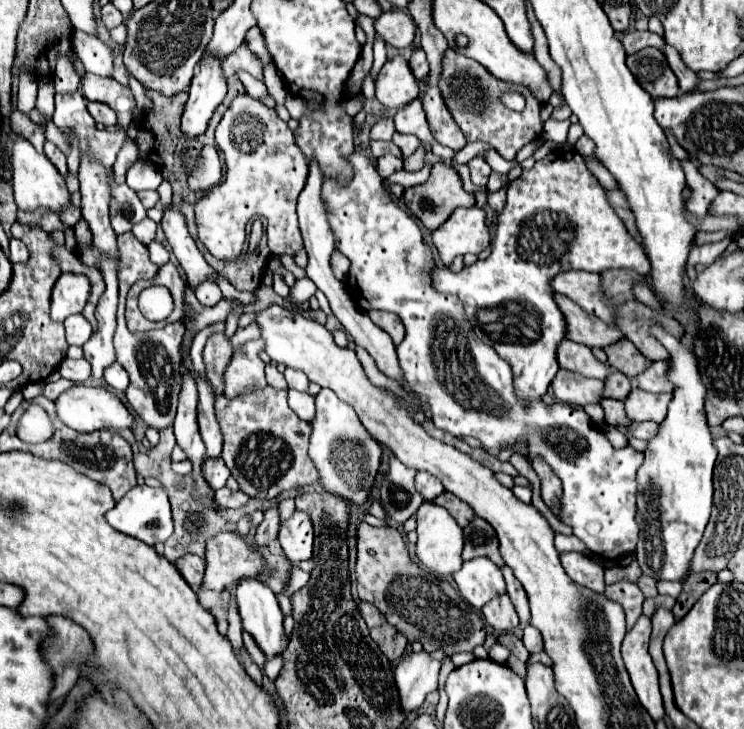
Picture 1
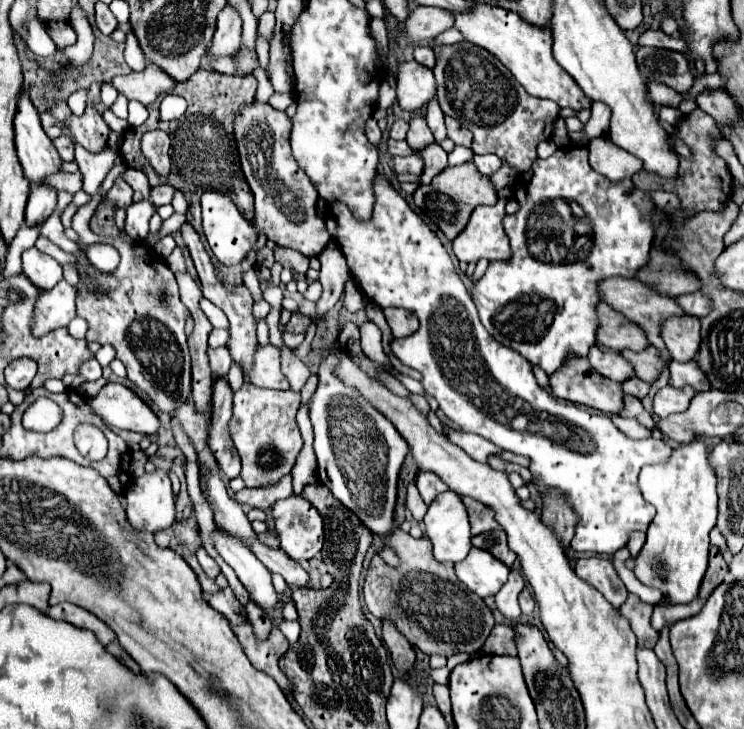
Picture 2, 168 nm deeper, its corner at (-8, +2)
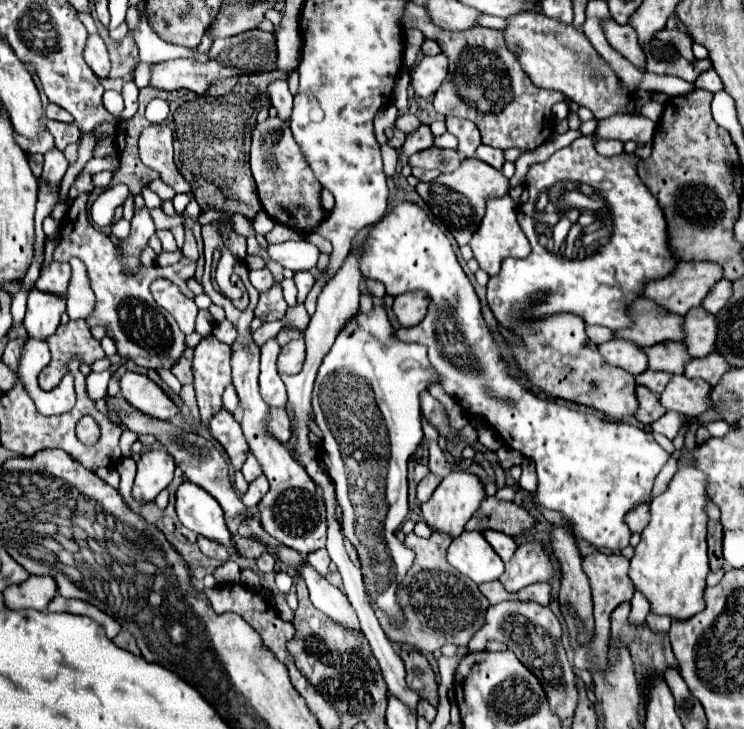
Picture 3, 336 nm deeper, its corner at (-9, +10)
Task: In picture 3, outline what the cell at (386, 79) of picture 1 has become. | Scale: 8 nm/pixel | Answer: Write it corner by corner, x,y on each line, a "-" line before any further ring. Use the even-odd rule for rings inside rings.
442,54
422,56
410,70
410,84
420,98
432,96
448,74
448,58

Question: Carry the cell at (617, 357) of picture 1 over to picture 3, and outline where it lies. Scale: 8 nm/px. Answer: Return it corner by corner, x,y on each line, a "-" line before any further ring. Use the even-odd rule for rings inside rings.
660,342
654,346
642,348
648,356
648,368
658,372
670,372
670,374
682,374
684,364
690,360
686,346
682,342

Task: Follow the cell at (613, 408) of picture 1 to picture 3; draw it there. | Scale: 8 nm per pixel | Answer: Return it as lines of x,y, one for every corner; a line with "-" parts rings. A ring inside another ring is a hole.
636,386
636,398
638,398
638,410
636,410
636,414
634,414
634,418
638,420
638,422
642,422
642,424
650,424
650,422
654,422
654,420
658,420
660,416
664,416
664,408
660,406
660,402
658,402
658,398
648,390
648,388
644,388
644,386

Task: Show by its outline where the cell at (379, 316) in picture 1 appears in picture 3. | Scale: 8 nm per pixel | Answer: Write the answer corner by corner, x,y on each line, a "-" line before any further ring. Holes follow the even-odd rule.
406,292
394,298
394,314
402,326
416,326
424,320
428,308
428,298
424,292

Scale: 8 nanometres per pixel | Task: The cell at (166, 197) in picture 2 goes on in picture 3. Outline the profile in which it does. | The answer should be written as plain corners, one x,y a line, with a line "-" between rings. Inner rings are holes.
150,124
140,134
140,160
156,170
160,178
178,194
190,194
192,186
182,178
174,164
174,136
168,124

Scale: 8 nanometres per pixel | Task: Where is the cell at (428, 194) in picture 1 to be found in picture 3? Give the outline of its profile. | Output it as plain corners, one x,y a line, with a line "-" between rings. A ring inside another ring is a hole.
470,158
470,160
462,160
462,164
460,164
460,168
456,168
456,172
440,174
432,182
420,182
416,186
416,192
426,202
430,212
452,232
458,246
464,246
464,244
468,244
470,236
480,226
486,200
500,198
508,192
508,178
504,178
504,174
500,170
488,168
488,164
484,164
482,160

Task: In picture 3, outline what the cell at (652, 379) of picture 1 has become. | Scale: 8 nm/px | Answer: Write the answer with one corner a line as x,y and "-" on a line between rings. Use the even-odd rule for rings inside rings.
716,352
708,354
704,358
692,358
686,364
686,368
684,368
684,376
688,376
688,378
702,378
710,386
714,386
722,378
724,372
728,372
728,364

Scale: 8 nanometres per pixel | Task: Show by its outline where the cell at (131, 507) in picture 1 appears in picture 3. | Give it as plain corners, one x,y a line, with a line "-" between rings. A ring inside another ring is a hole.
164,450
144,452
138,462
138,472
132,488
132,498
138,502
154,502
154,498
172,482
174,460

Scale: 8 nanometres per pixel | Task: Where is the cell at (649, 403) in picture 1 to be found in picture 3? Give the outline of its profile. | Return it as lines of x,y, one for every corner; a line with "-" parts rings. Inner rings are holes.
672,376
664,392
660,394
660,404
666,410
674,410
696,418
698,414
708,410
708,392
712,386
700,378
686,378
686,376

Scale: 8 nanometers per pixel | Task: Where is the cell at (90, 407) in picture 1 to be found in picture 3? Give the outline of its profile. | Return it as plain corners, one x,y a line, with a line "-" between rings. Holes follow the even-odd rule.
126,372
120,378
120,396
142,414
158,420
170,420
178,414
174,402
144,374

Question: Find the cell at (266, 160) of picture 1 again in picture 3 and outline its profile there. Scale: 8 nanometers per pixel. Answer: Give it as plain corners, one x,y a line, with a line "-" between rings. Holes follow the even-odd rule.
268,116
264,122
258,122
252,130
252,148
250,148
250,168
258,186
258,196
264,212
278,224
284,224
296,232
310,234
322,220
326,220
326,210
320,208
320,182
314,178
310,166
306,164
298,144
292,138
290,126
278,116

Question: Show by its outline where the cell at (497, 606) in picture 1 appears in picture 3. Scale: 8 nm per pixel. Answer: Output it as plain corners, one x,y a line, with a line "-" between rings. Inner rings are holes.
528,542
518,546
512,560
506,562
506,570
500,576
502,586
508,592
518,592
536,580
550,580
552,564
544,548
538,542

